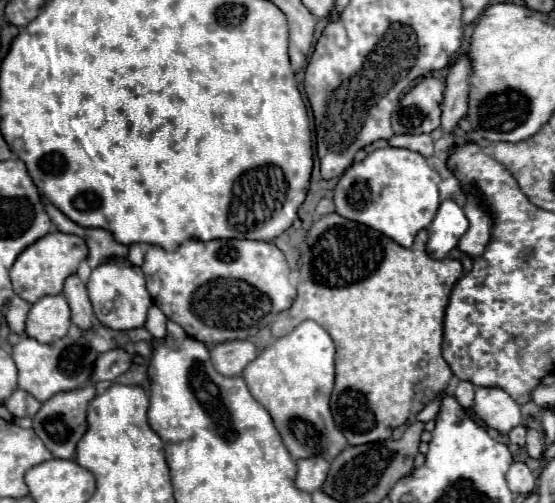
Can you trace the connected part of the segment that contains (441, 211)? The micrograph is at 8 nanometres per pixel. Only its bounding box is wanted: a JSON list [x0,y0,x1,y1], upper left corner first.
[428,200,468,258]

